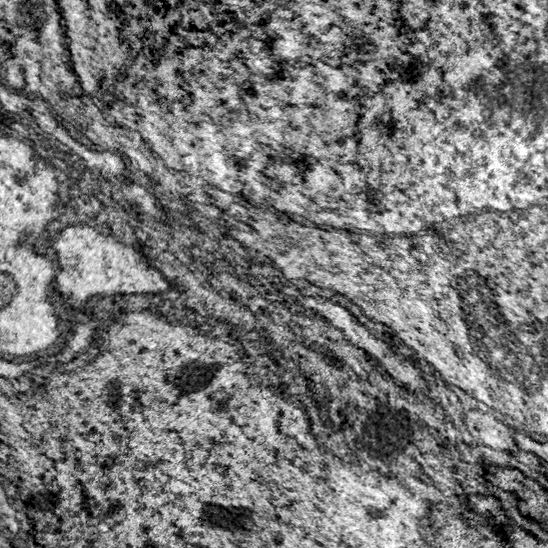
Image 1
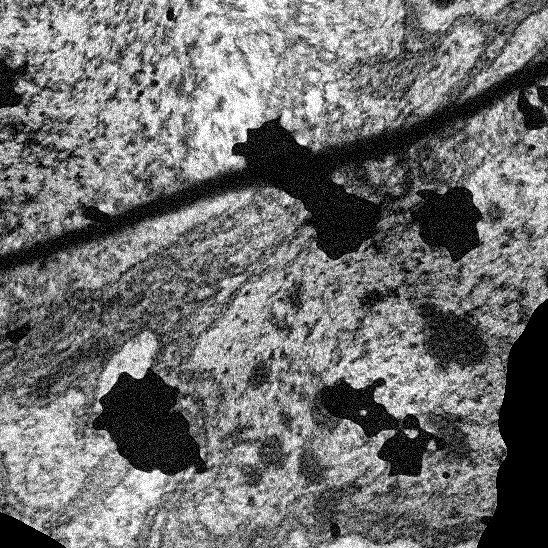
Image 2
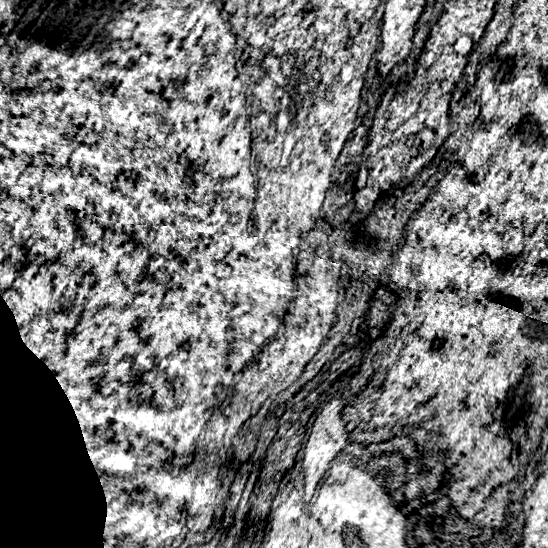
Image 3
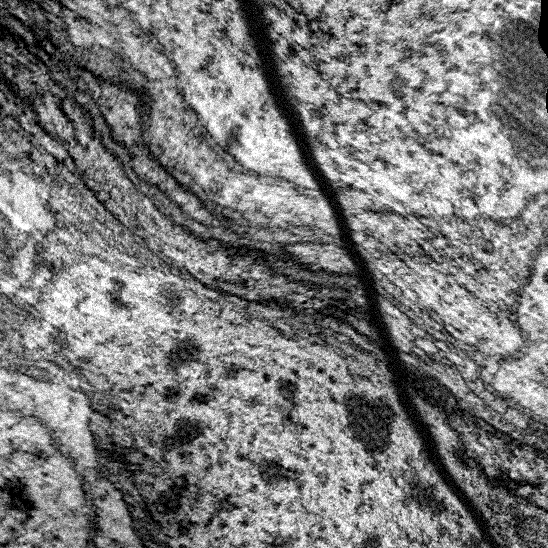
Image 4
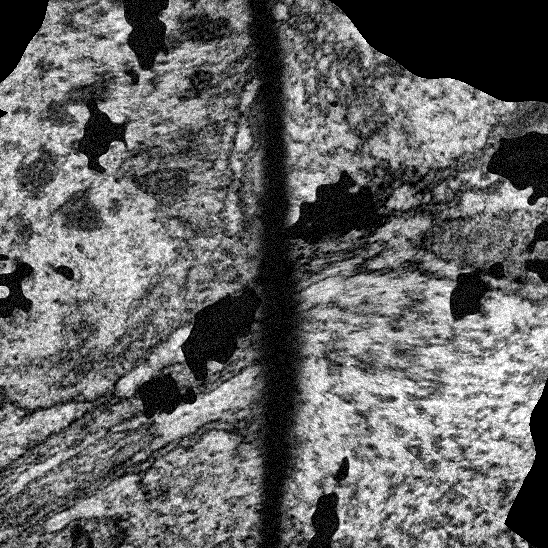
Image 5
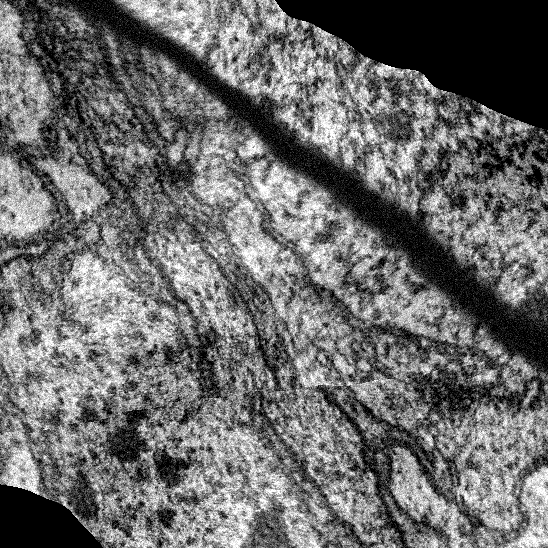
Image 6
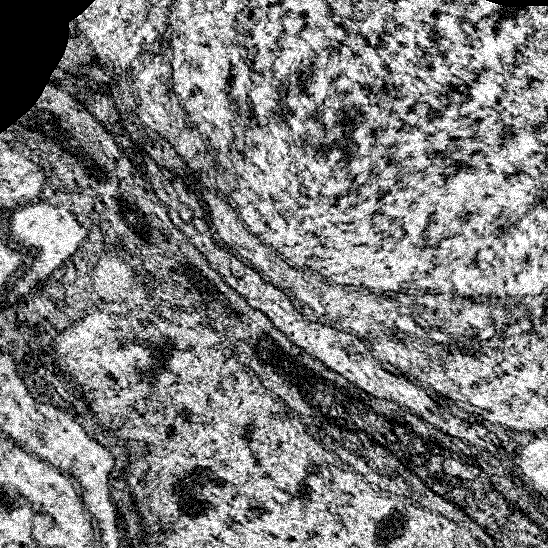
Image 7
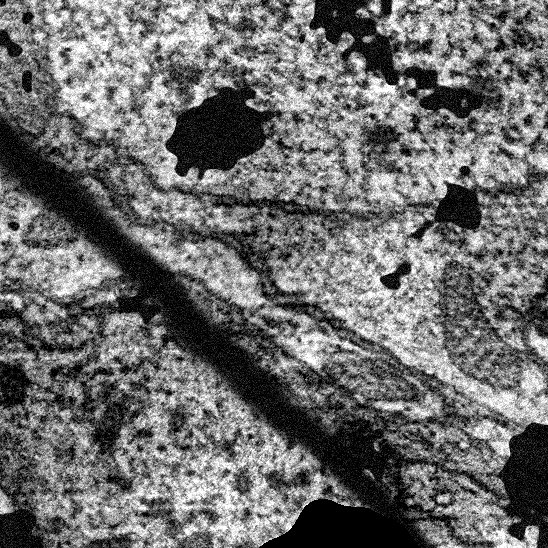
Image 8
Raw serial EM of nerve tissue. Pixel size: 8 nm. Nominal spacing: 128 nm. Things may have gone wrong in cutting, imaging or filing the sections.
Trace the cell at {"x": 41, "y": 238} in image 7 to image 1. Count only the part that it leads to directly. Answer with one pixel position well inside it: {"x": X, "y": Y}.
{"x": 88, "y": 266}

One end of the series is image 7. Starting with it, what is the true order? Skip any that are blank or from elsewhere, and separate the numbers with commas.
7, 4, 6, 3, 2, 1, 8, 5

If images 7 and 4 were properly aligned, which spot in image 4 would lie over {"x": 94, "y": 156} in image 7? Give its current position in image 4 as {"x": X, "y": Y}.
{"x": 26, "y": 90}

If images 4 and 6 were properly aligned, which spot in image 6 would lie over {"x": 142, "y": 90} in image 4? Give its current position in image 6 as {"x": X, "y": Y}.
{"x": 199, "y": 135}

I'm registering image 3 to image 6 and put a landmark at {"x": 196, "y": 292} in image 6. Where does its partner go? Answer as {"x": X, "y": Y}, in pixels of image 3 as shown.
{"x": 384, "y": 328}

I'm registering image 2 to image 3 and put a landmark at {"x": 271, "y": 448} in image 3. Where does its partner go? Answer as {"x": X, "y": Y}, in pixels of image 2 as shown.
{"x": 60, "y": 355}

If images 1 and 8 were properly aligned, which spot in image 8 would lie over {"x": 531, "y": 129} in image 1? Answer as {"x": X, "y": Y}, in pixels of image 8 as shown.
{"x": 520, "y": 110}

